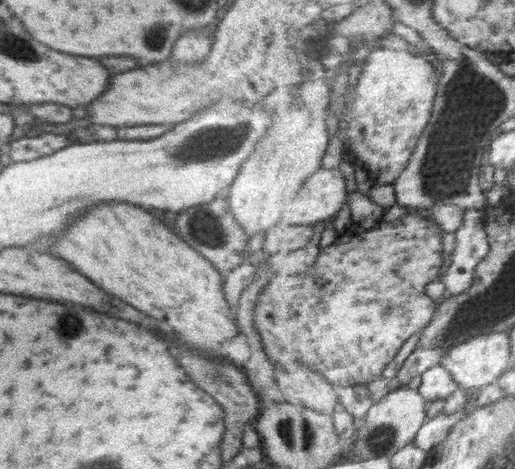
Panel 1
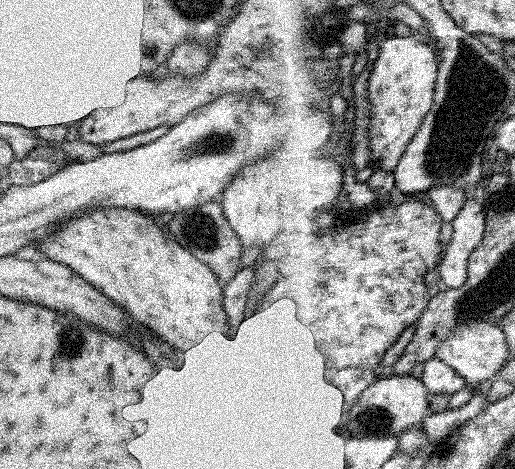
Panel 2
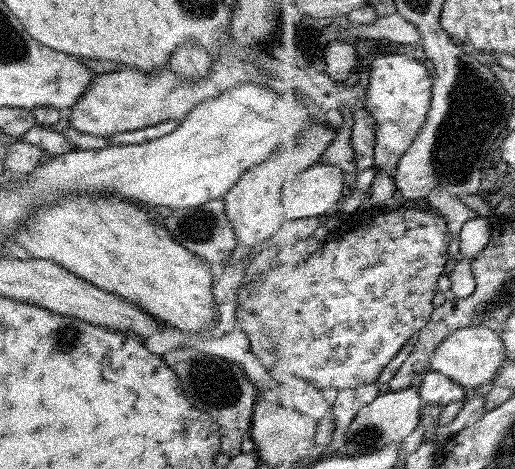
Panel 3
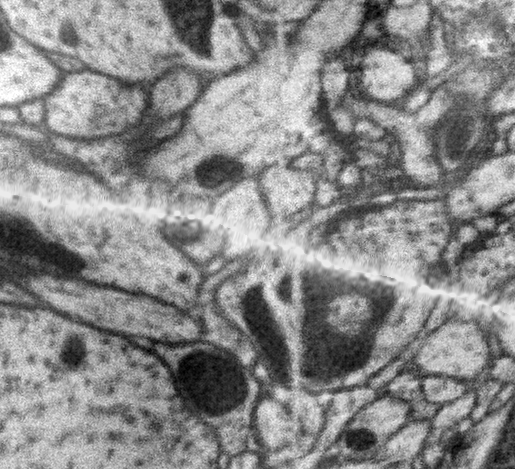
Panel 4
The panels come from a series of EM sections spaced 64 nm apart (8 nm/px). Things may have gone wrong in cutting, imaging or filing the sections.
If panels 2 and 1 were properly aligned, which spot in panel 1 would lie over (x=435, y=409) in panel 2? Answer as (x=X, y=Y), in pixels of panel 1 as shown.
(x=426, y=416)

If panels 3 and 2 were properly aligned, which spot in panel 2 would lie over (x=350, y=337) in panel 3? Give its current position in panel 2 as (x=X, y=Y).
(x=349, y=321)

